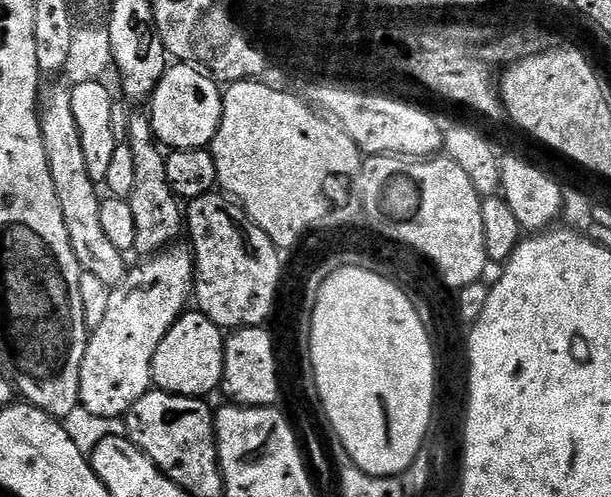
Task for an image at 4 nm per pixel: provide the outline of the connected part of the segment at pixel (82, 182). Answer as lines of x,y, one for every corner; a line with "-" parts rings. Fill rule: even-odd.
55,91
51,100
46,100
41,111
41,133
45,141
45,157
49,157
49,169
53,177
53,185
57,189
57,201
61,205
61,217
65,217
65,229
69,229
69,237
73,245
73,253
77,257
79,266
89,275
95,275
97,281
105,281
107,287
113,288
127,276
129,263
126,263
124,252
117,249
117,245
109,242
105,229
101,229
101,194
100,188
89,177
85,169
85,153
81,150
81,132
77,130
77,121
73,118
72,92

